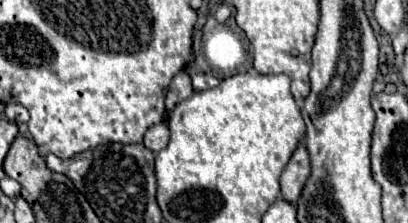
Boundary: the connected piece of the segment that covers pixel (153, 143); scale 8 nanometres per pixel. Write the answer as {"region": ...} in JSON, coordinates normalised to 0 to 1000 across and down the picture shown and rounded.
{"region":[[[392,543],[392,552],[373,561],[373,570],[358,587],[358,605],[353,605],[353,650],[358,650],[368,677],[387,686],[387,677],[397,677],[397,668],[412,650],[412,623],[417,623],[412,552],[407,552],[407,543]]]}

